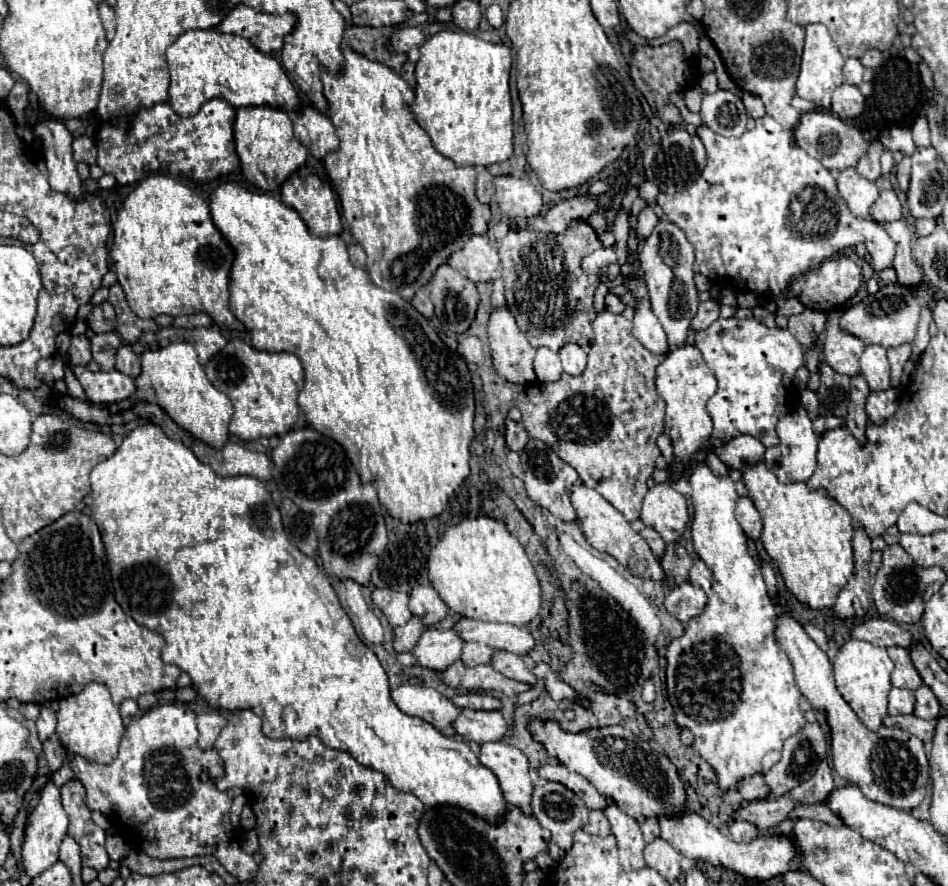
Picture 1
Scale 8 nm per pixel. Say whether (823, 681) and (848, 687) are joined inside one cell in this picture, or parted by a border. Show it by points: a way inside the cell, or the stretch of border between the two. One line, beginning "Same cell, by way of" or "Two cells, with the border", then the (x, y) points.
Two cells, with the border (831, 658), (836, 687), (839, 694), (845, 699), (845, 702), (851, 706), (853, 712), (869, 730), (878, 731), (882, 725)

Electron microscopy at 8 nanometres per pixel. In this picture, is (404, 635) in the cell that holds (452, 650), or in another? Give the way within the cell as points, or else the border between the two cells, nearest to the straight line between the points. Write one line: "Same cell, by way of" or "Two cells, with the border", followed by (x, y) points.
Two cells, with the border (412, 652), (413, 648), (415, 647), (415, 644), (419, 641), (419, 638), (421, 637), (421, 634), (424, 632), (424, 629), (426, 629), (426, 627)

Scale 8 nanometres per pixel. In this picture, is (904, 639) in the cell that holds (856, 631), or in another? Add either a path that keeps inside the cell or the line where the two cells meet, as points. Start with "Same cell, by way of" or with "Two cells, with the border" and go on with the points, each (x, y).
Same cell, by way of (888, 627), (899, 634)

